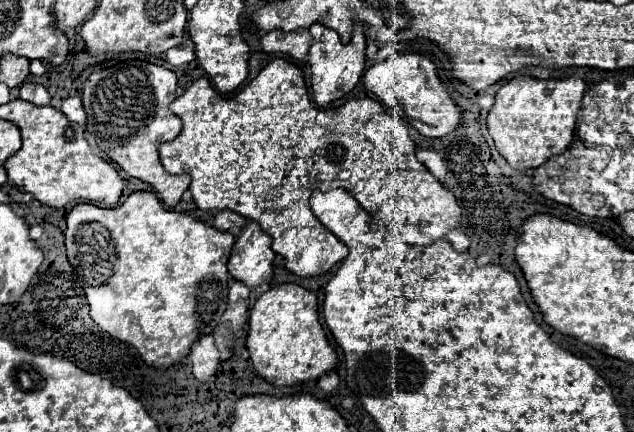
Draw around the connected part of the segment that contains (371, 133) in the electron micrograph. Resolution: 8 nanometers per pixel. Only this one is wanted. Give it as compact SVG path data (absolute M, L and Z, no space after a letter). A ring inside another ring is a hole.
M275 58L271 60L243 90L241 94L237 96L223 96L223 94L217 94L217 90L209 84L207 78L197 78L191 82L191 86L181 94L177 96L173 102L171 102L171 112L177 114L183 122L183 130L181 134L171 140L171 142L163 142L159 146L159 156L161 156L161 164L163 168L169 172L169 174L189 174L191 176L191 194L193 194L193 200L197 202L197 206L201 210L213 210L213 212L219 212L223 208L229 208L245 218L251 218L251 220L257 220L259 226L273 238L273 250L277 254L281 254L285 258L285 266L287 270L291 270L293 274L297 276L319 276L323 272L327 272L335 262L343 260L347 256L347 246L335 238L327 228L323 228L323 224L319 224L319 220L313 216L311 208L309 208L309 196L315 188L323 188L323 192L331 190L331 188L345 188L351 196L355 196L355 200L363 206L363 210L367 210L373 218L377 218L379 222L387 224L387 226L393 226L395 230L401 232L403 240L407 244L413 244L413 246L427 246L439 238L443 238L451 228L455 228L459 224L459 216L461 216L461 210L459 210L459 204L455 202L455 196L451 190L447 190L417 158L415 158L415 142L411 140L409 136L409 128L406 122L403 122L397 114L391 114L387 112L377 100L373 98L351 98L347 100L343 106L339 108L319 108L317 104L313 104L309 100L309 94L307 94L307 88L305 88L305 80L303 80L303 72L283 60L283 58Z

